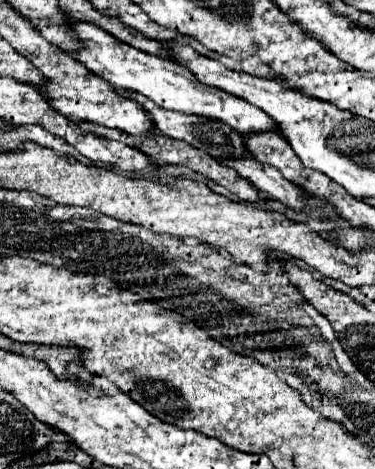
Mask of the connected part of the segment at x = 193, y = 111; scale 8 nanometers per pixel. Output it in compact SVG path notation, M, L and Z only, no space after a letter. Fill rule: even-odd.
M76 21L74 31L76 31L76 37L82 43L82 51L78 55L74 55L74 59L78 59L94 75L106 79L108 83L112 83L118 89L128 89L128 91L142 93L144 97L152 99L156 105L160 105L162 109L168 109L168 111L178 111L178 113L216 119L220 123L230 125L242 137L256 135L256 133L266 133L266 131L280 133L280 127L262 109L252 107L244 99L238 99L236 95L230 95L230 93L226 93L218 87L198 83L198 79L190 71L186 71L186 67L182 67L182 65L178 65L170 59L154 57L150 53L134 49L128 43L122 43L116 37L112 37L108 31L102 31L100 27L94 27L92 23Z

